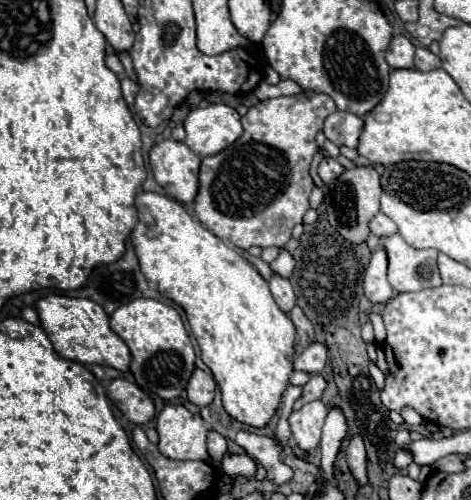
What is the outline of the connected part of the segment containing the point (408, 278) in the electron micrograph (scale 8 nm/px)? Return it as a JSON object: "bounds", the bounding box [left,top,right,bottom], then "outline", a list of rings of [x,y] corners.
{"bounds":[382,235,442,293],"outline":[[[388,235],[382,237],[382,247],[388,255],[388,281],[390,285],[404,293],[404,291],[422,291],[428,287],[438,287],[442,285],[438,267],[436,267],[436,249],[414,249],[410,247],[400,235]]]}

